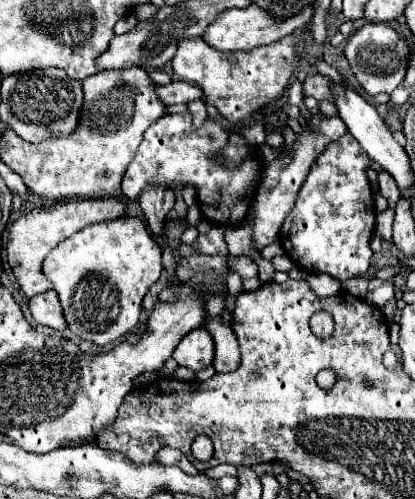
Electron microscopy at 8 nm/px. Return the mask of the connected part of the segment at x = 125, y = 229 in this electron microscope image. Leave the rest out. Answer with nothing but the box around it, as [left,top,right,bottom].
[43,218,161,346]

